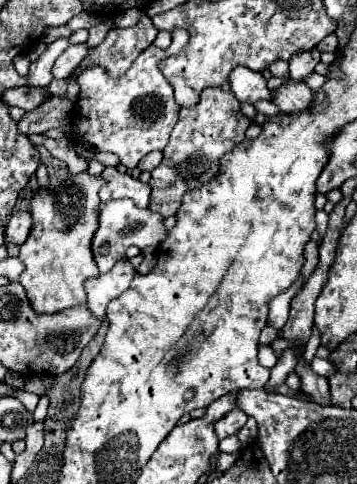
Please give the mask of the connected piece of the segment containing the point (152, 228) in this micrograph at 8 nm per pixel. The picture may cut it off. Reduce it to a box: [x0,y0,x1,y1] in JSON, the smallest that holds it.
[93,200,167,272]

